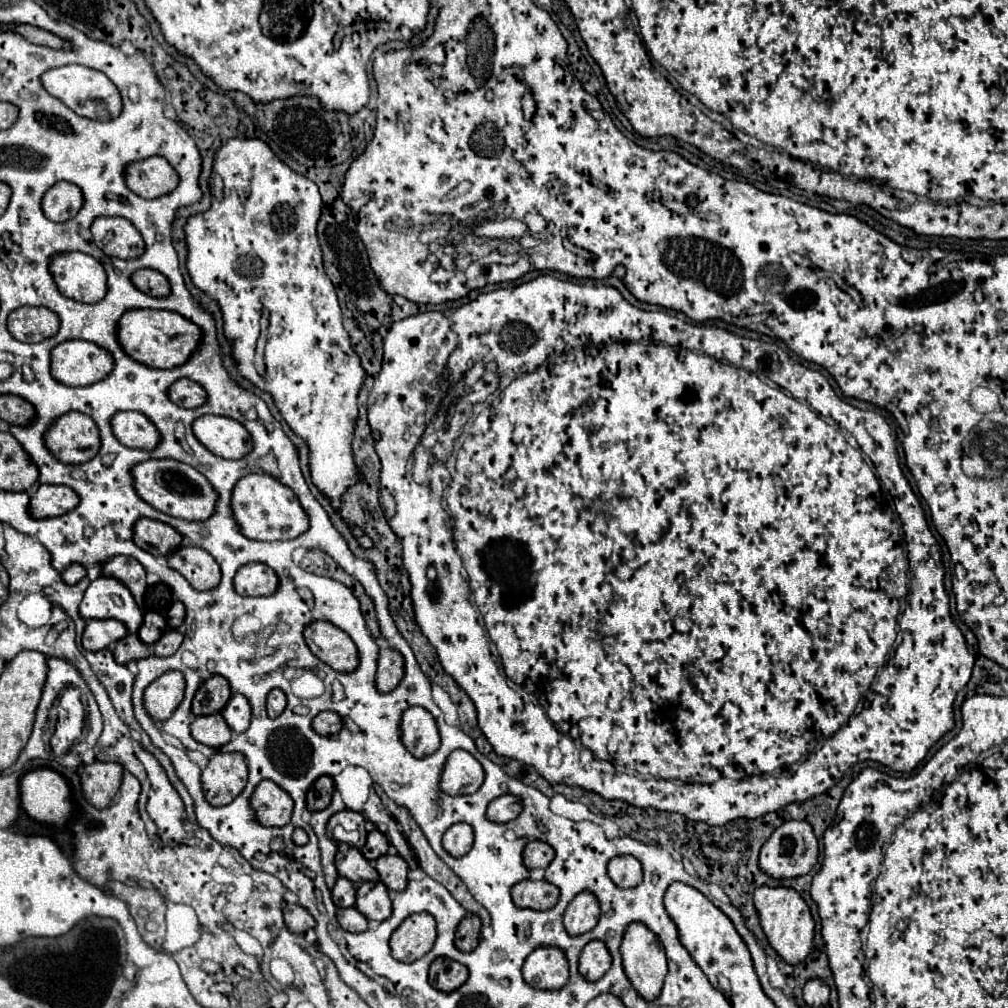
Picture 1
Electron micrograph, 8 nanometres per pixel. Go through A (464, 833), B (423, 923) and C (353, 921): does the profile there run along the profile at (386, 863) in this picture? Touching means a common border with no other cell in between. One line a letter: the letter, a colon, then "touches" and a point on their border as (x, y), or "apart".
A: apart
B: apart
C: apart

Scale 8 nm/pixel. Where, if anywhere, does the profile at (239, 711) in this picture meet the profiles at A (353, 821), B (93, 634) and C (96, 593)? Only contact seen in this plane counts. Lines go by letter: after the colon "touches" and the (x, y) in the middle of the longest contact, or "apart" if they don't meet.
A: apart
B: apart
C: apart

